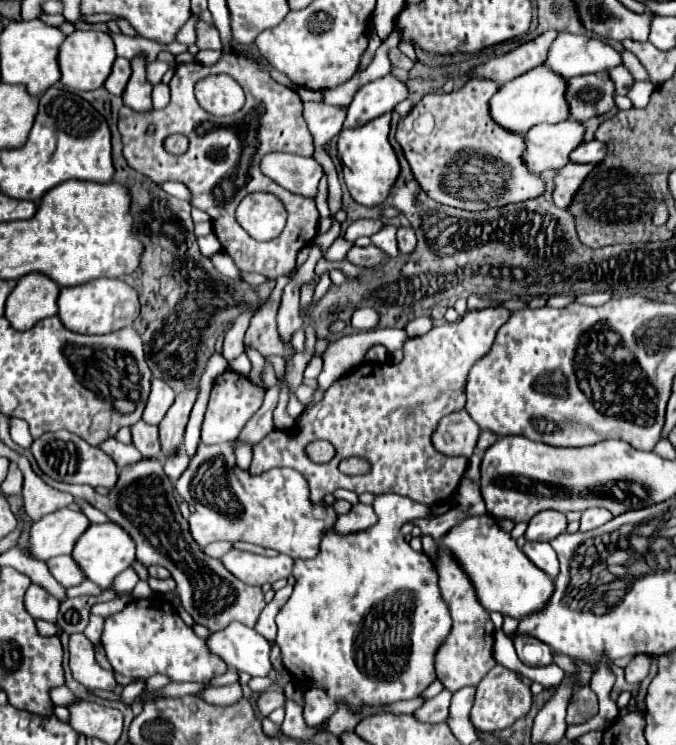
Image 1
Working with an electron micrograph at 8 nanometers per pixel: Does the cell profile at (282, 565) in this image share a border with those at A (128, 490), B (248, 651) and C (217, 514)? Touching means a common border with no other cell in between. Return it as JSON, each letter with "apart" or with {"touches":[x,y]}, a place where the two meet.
{"A":{"touches":[236,576]},"B":"apart","C":{"touches":[287,555]}}

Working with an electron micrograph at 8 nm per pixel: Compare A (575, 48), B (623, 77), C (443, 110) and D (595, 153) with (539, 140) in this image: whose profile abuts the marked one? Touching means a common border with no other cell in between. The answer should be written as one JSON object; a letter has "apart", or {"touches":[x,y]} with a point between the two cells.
{"A":"apart","B":"apart","C":{"touches":[522,160]},"D":{"touches":[572,150]}}

